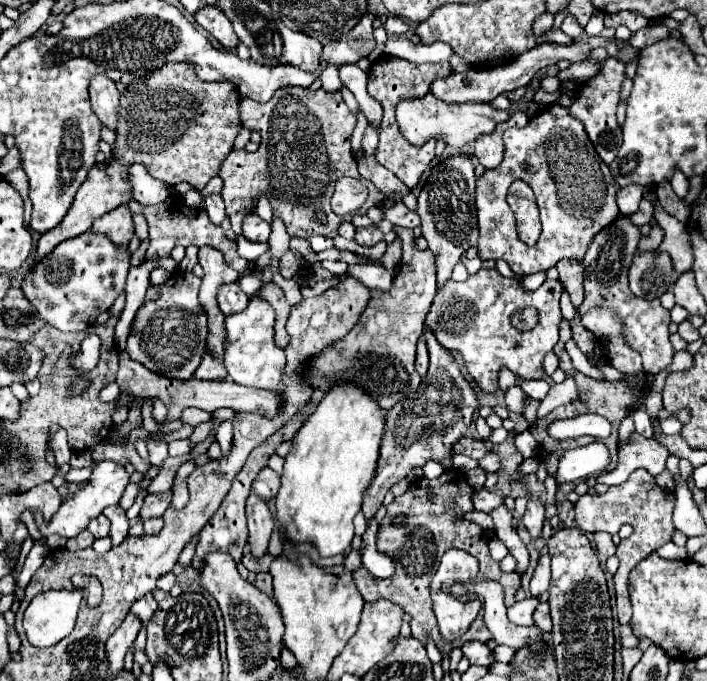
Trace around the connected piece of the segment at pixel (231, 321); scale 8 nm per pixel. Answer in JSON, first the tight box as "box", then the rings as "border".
{"box":[225,298,285,390],"border":[[[251,298],[245,312],[225,318],[225,328],[227,328],[225,368],[233,382],[265,390],[275,390],[277,384],[281,382],[285,368],[285,352],[275,344],[273,320],[275,320],[273,308],[257,298]]]}

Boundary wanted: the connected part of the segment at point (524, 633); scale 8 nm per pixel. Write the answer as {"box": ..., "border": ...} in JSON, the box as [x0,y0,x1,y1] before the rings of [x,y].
{"box":[449,580,541,648],"border":[[[479,580],[463,585],[455,584],[449,591],[456,597],[471,593],[475,597],[483,598],[483,620],[497,644],[521,648],[523,644],[541,638],[539,628],[523,628],[507,618],[507,608],[503,604],[503,588],[497,582]]]}

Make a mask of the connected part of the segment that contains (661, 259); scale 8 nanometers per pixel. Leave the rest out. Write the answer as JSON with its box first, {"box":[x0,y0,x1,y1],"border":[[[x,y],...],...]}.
{"box":[629,252,673,300],"border":[[[645,252],[633,258],[633,264],[629,268],[629,286],[635,296],[647,300],[659,298],[673,286],[673,282],[673,266],[667,252]]]}

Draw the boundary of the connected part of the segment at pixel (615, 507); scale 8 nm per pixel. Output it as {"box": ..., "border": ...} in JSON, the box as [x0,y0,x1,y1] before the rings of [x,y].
{"box":[575,468,675,624],"border":[[[639,468],[633,472],[627,482],[619,486],[611,486],[605,494],[599,496],[581,496],[575,504],[575,522],[583,532],[597,532],[597,530],[607,530],[615,534],[623,524],[633,526],[633,534],[627,540],[621,540],[617,546],[617,558],[619,558],[619,570],[613,576],[613,584],[616,592],[616,611],[619,614],[619,624],[629,624],[631,620],[631,602],[627,594],[627,576],[629,572],[651,552],[655,552],[659,546],[671,540],[671,534],[675,530],[671,522],[671,512],[673,512],[675,496],[671,492],[665,492],[663,488],[657,486],[655,478]]]}

